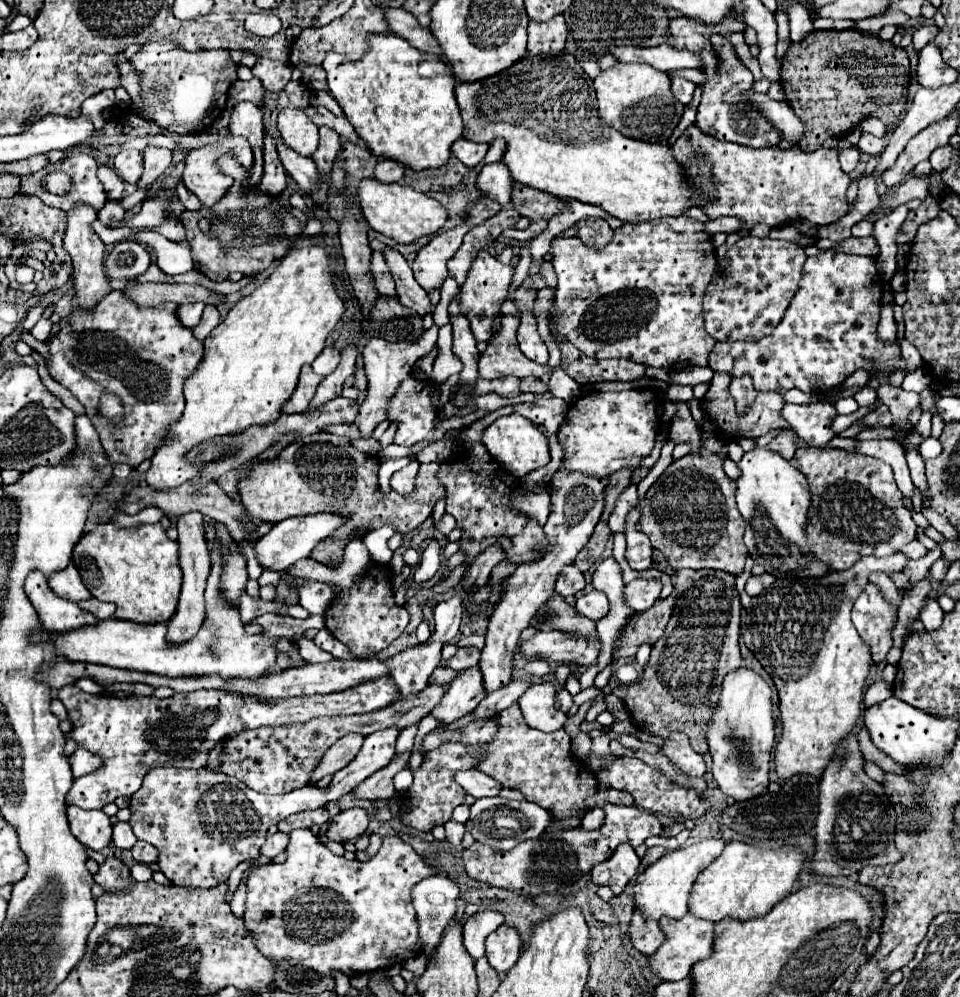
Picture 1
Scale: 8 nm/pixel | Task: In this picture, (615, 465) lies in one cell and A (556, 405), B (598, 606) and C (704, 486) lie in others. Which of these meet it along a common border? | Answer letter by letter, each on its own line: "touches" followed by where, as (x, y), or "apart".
A: touches (562, 420)
B: apart
C: apart

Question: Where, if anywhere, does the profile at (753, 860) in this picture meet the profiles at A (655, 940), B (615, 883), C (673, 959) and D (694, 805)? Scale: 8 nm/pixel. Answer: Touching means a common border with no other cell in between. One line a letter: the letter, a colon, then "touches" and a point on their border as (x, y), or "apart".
A: apart
B: apart
C: touches (701, 918)
D: apart

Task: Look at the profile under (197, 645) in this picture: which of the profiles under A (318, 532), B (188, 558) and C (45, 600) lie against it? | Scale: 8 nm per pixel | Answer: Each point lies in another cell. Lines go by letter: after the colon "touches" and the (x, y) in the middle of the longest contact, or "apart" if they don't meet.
A: apart
B: touches (204, 610)
C: touches (72, 630)

